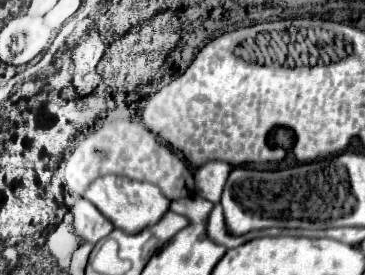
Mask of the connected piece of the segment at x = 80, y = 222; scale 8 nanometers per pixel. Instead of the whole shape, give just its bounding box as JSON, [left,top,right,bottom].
[72,198,114,244]

